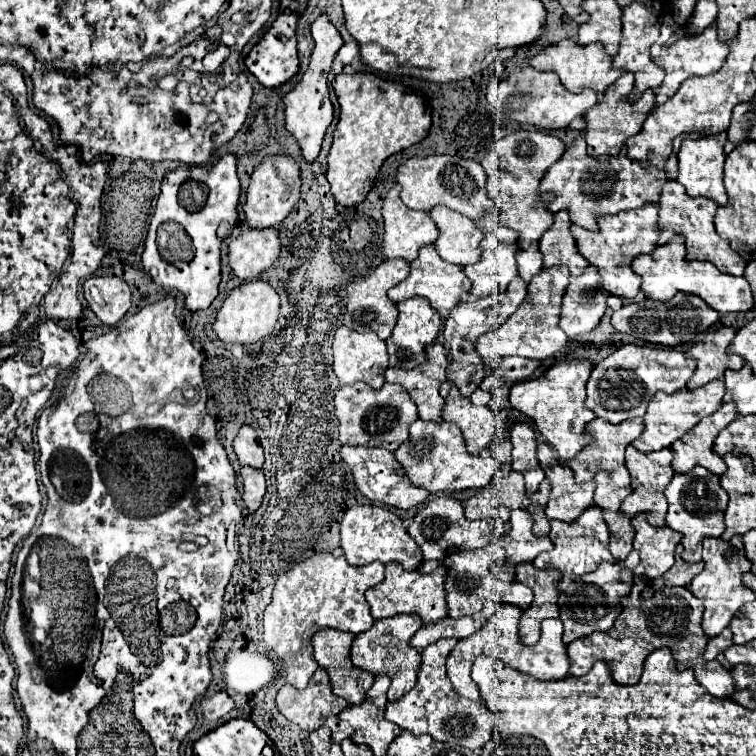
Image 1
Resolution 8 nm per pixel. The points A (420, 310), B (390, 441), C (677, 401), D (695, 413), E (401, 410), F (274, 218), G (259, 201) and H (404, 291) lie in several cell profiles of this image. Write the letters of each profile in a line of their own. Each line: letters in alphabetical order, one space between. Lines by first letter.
A
B E
C D
F G
H

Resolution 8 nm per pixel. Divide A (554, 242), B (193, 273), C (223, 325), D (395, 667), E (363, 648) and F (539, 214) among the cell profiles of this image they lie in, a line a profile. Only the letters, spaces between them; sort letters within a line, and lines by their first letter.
A
B
C
D E
F

